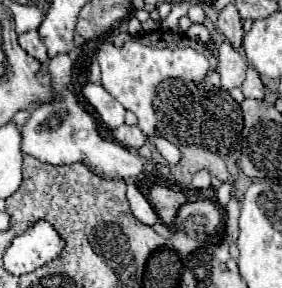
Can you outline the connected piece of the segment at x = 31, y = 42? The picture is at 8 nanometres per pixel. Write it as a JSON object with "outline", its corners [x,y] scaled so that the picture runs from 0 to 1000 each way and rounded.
{"outline":[[[99,108],[99,115],[78,115],[78,122],[64,128],[64,149],[71,149],[71,163],[78,163],[99,191],[113,191],[121,205],[135,205],[142,219],[170,219],[170,198],[163,198],[163,163],[156,163],[156,149],[142,142],[135,108]]]}

